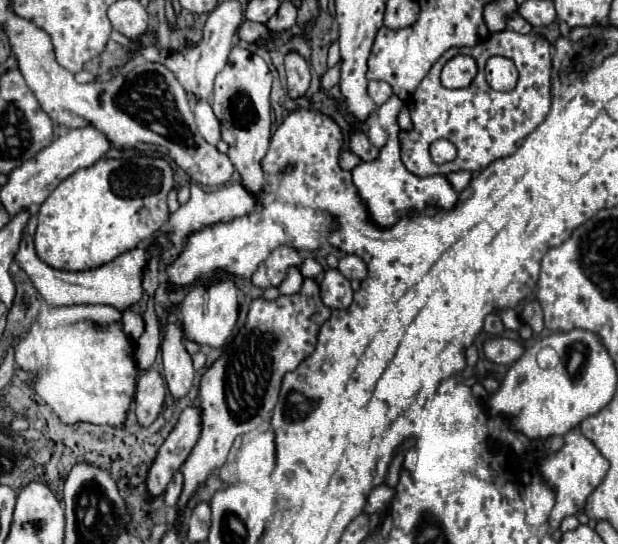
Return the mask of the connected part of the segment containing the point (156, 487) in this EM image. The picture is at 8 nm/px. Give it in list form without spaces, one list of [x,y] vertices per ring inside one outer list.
[[[186,408],[180,414],[174,430],[168,434],[168,438],[160,446],[160,450],[148,470],[146,490],[148,490],[150,498],[158,498],[164,494],[168,482],[172,480],[172,474],[188,458],[198,436],[200,436],[200,410]]]

